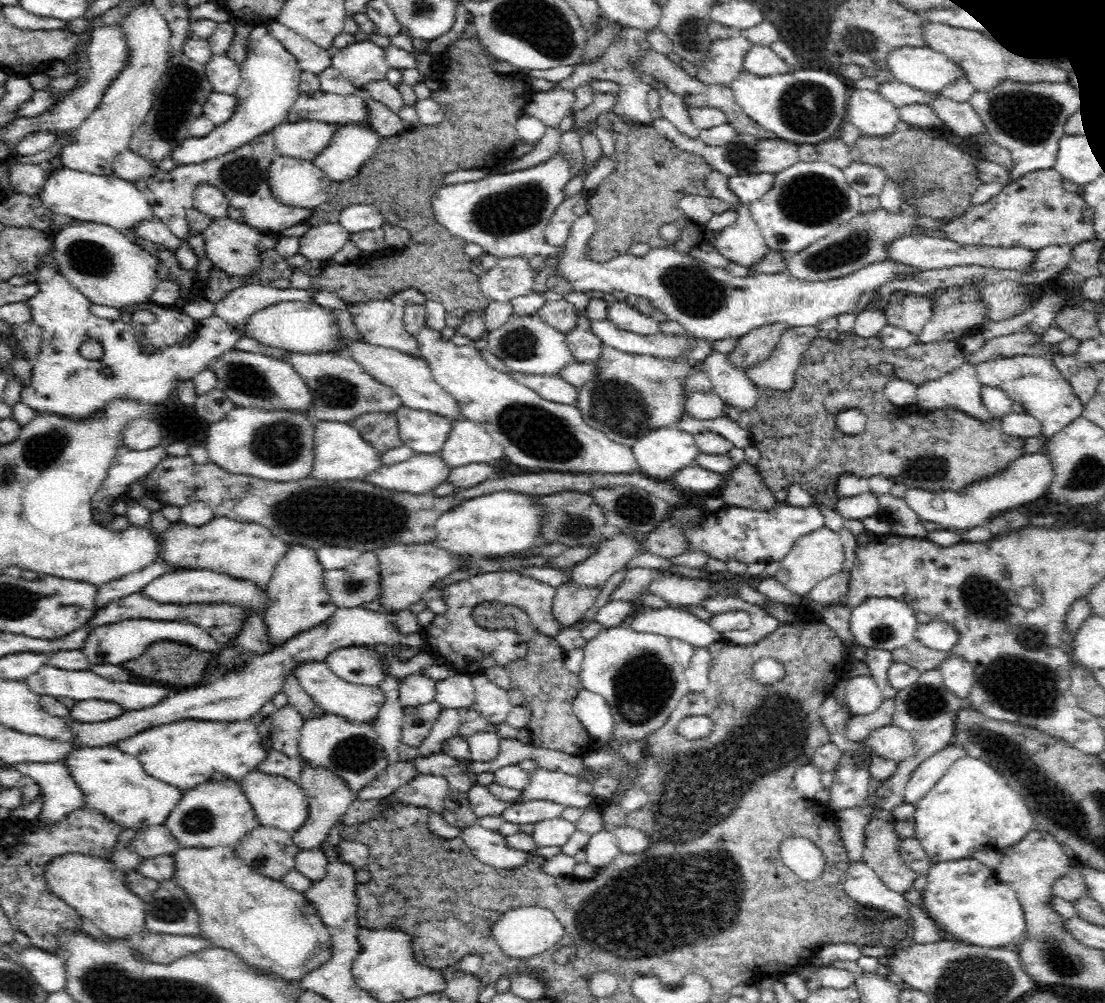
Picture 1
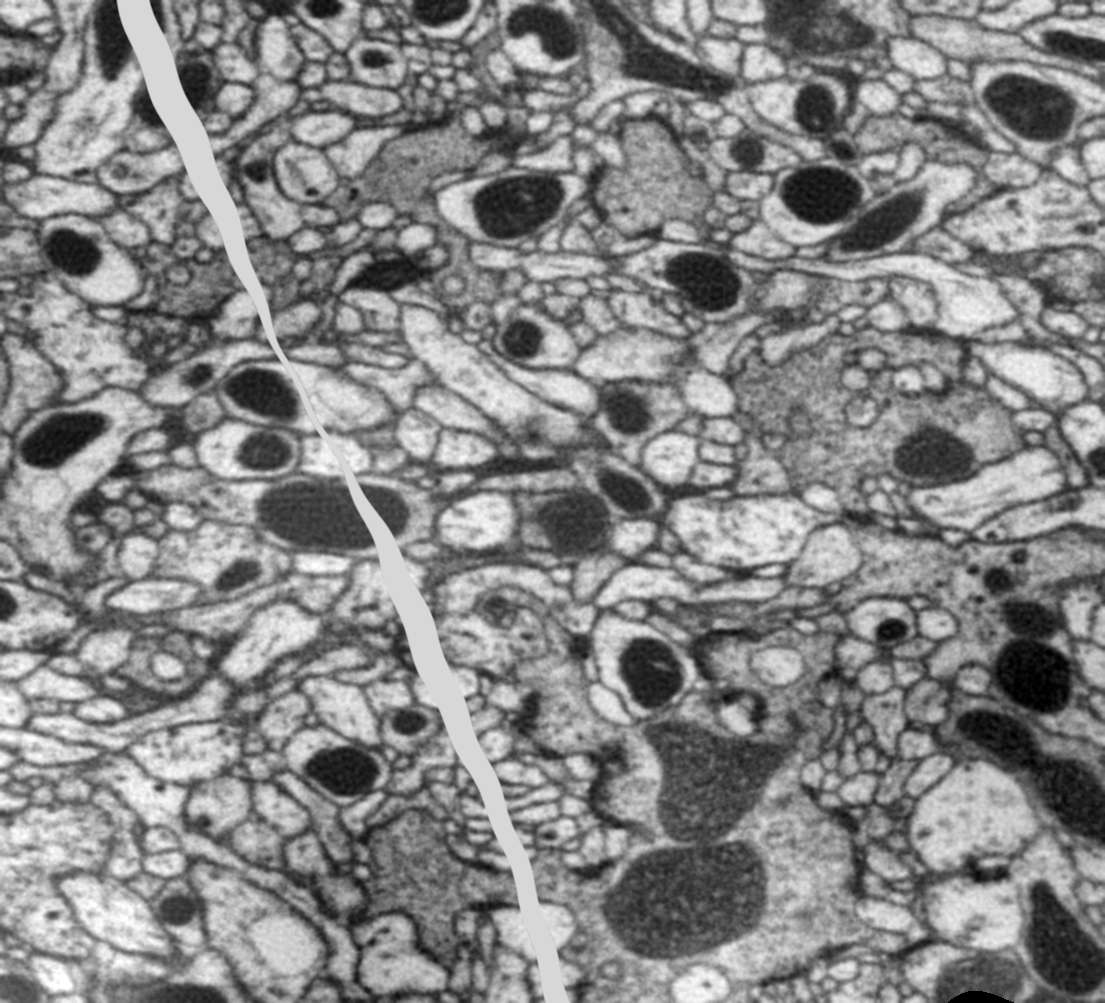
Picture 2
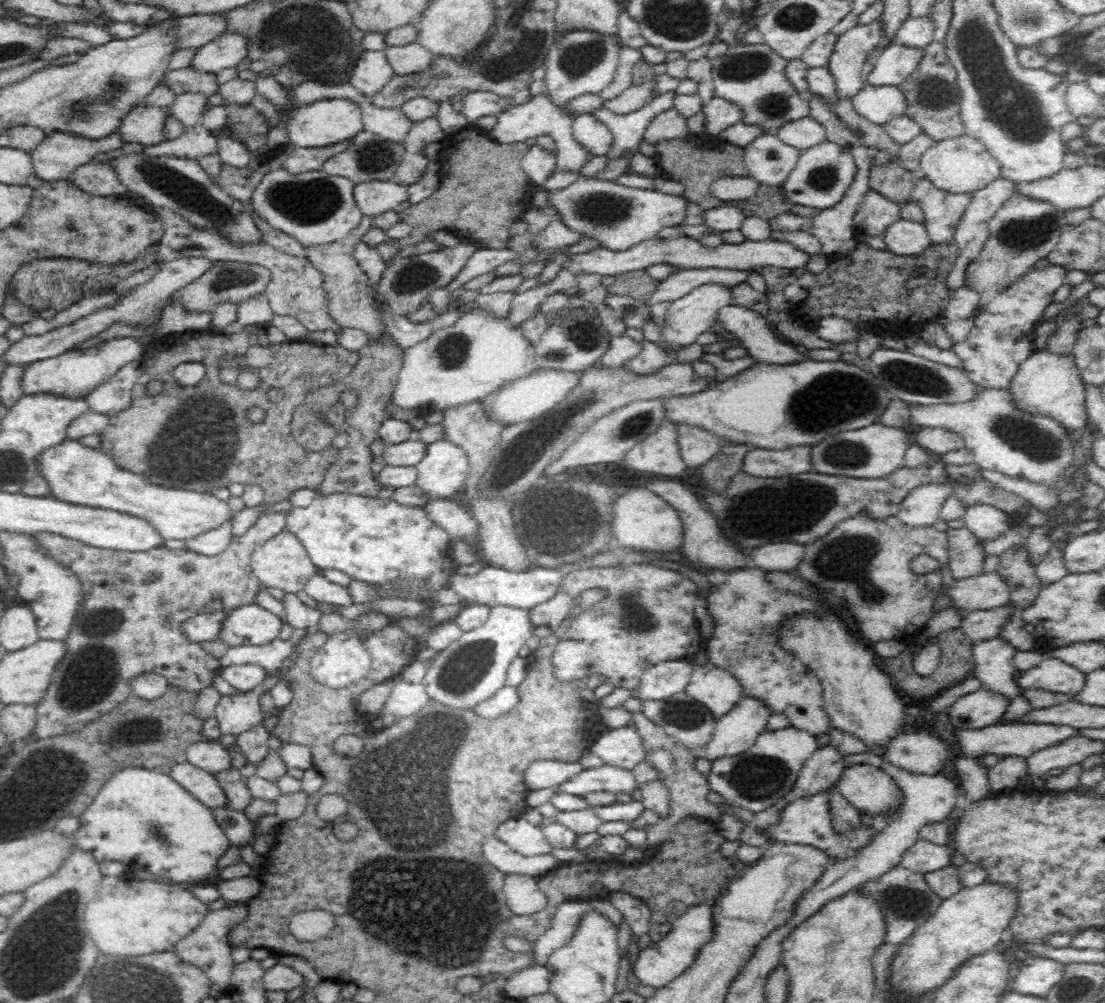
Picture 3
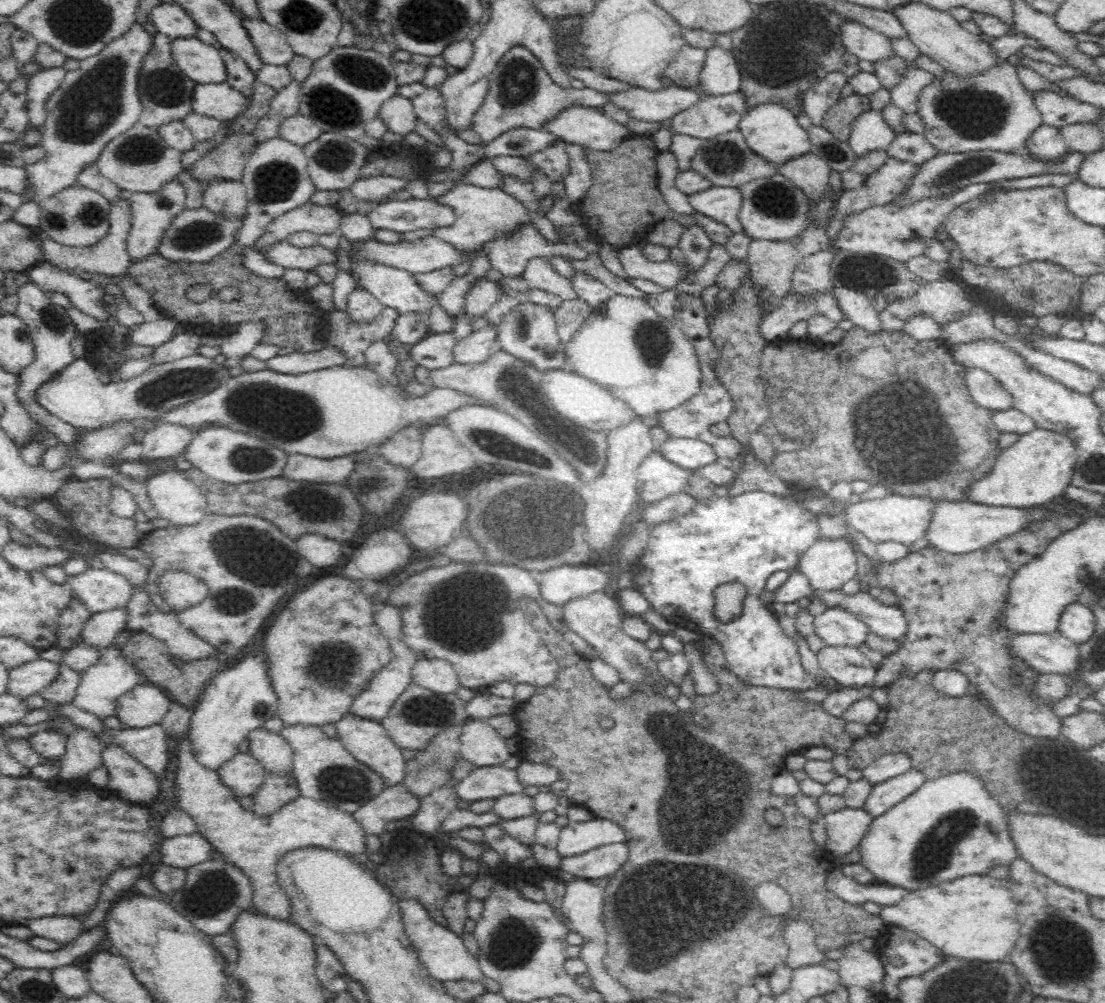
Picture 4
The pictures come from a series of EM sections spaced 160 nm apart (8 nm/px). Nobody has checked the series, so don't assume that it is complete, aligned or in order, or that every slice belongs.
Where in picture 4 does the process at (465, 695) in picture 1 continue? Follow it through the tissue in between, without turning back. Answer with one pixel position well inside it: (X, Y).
(438, 676)

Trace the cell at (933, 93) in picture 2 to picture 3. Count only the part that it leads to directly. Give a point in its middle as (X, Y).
(186, 81)

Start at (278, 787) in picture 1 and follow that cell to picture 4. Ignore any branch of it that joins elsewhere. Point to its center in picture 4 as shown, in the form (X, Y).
(254, 845)

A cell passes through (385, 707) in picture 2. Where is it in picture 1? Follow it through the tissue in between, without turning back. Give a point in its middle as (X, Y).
(419, 690)

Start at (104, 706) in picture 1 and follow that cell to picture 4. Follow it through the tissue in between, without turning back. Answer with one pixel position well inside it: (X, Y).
(145, 705)

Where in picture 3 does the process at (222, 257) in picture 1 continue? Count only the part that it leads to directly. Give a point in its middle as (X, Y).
(875, 215)

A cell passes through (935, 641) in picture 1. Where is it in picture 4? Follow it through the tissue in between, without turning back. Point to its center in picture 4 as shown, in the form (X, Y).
(888, 621)

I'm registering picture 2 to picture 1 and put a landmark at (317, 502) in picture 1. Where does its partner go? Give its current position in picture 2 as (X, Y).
(311, 505)

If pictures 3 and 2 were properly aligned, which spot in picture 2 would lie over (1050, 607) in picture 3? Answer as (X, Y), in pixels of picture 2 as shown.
(43, 612)

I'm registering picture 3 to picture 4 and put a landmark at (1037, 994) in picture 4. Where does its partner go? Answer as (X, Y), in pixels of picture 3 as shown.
(67, 994)

